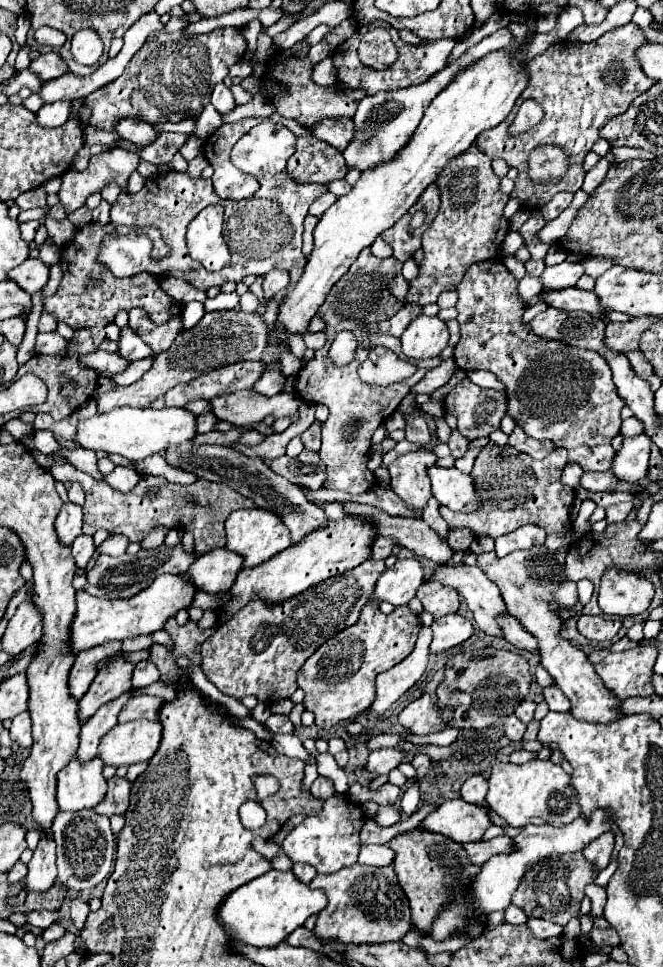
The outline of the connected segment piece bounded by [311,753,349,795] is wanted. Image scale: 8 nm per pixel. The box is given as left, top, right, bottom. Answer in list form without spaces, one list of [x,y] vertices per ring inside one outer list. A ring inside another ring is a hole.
[[[311,753],[311,757],[315,757],[317,767],[319,767],[319,775],[325,775],[327,779],[333,781],[335,791],[345,795],[349,789],[349,779],[345,775],[345,771],[335,763],[331,753]]]

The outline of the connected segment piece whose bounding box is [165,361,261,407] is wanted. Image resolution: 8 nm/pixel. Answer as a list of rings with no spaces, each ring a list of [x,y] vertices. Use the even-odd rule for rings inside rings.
[[[239,361],[207,373],[201,379],[193,379],[187,385],[175,385],[165,395],[165,401],[169,407],[183,407],[191,399],[213,399],[221,393],[251,389],[257,377],[261,377],[261,361]]]

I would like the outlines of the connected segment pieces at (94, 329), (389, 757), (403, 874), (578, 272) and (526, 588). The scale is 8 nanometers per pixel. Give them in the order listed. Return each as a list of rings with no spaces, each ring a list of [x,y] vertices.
[[[87,223],[85,227],[77,229],[75,239],[71,243],[65,243],[61,249],[61,271],[63,279],[59,283],[59,289],[53,297],[45,299],[45,309],[53,313],[59,321],[67,323],[73,329],[89,329],[93,335],[93,343],[99,347],[105,341],[105,327],[113,323],[113,317],[123,309],[129,311],[133,307],[141,307],[149,313],[149,317],[154,323],[163,324],[173,315],[173,307],[177,313],[177,303],[161,289],[159,281],[155,275],[146,272],[127,277],[117,281],[97,265],[97,245],[101,243],[101,237],[111,231],[121,231],[115,225],[99,225],[99,223]]]
[[[389,747],[389,749],[377,749],[369,755],[365,767],[369,771],[375,771],[375,773],[389,773],[391,769],[397,769],[403,761],[405,761],[407,753],[401,751],[399,747]]]
[[[413,829],[409,833],[397,835],[389,847],[395,851],[393,869],[397,873],[399,885],[403,887],[409,905],[411,905],[411,921],[413,925],[427,935],[437,913],[449,901],[451,891],[465,891],[473,883],[475,875],[481,871],[479,865],[473,865],[463,849],[463,845],[449,841],[439,833],[425,833],[421,829]]]
[[[573,259],[573,261],[563,261],[559,265],[547,267],[541,275],[541,281],[547,289],[567,289],[567,287],[575,287],[581,275],[585,275],[585,269],[579,261]]]
[[[535,545],[525,551],[515,551],[503,559],[499,559],[495,551],[489,551],[479,555],[477,567],[481,567],[487,573],[487,577],[497,583],[509,613],[523,625],[527,633],[531,633],[539,641],[541,665],[555,679],[557,687],[565,693],[565,697],[569,697],[573,705],[573,717],[585,721],[597,721],[597,723],[605,723],[621,717],[619,713],[621,701],[617,701],[617,697],[613,697],[613,693],[609,693],[601,685],[601,679],[597,677],[593,665],[589,663],[587,653],[561,637],[561,627],[565,619],[559,613],[561,609],[575,607],[579,595],[577,595],[577,583],[563,579],[565,567],[557,563],[555,555],[547,551],[545,545]]]

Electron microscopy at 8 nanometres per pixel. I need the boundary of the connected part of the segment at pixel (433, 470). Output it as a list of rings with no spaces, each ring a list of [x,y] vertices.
[[[433,465],[429,467],[429,477],[433,497],[451,511],[467,513],[481,507],[481,499],[475,493],[475,481],[471,475],[465,475],[455,467],[443,469]]]

